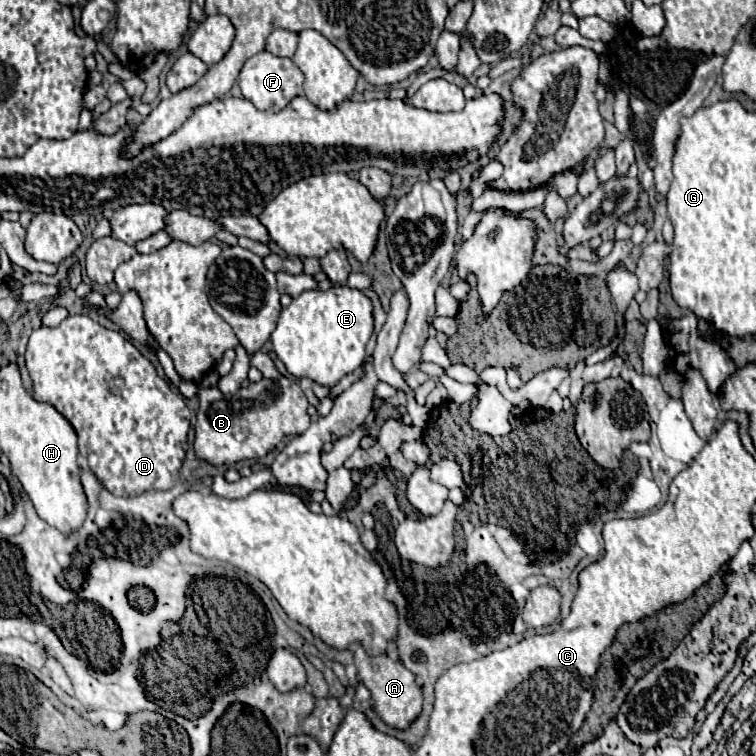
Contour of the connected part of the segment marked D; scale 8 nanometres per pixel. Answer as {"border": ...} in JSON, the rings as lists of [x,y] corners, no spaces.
{"border":[[[69,315],[57,327],[39,327],[31,333],[25,365],[33,381],[33,399],[51,403],[73,425],[79,437],[79,455],[87,459],[109,493],[135,497],[151,489],[171,489],[177,483],[187,451],[191,413],[125,335],[105,329],[89,315]]]}

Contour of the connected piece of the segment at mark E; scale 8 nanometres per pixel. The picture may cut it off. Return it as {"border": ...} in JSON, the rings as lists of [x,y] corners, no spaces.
{"border":[[[331,287],[327,291],[305,291],[281,311],[271,335],[273,349],[289,373],[297,379],[307,377],[323,387],[335,387],[345,375],[363,365],[365,345],[373,335],[373,303],[357,289]]]}

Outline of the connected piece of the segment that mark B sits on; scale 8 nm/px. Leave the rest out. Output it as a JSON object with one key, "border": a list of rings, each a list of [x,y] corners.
{"border":[[[287,377],[263,379],[241,387],[233,395],[221,393],[217,387],[201,387],[197,391],[199,411],[195,425],[195,457],[213,467],[233,465],[245,459],[259,459],[273,451],[285,437],[303,433],[309,427],[307,399],[297,383],[289,385]]]}

